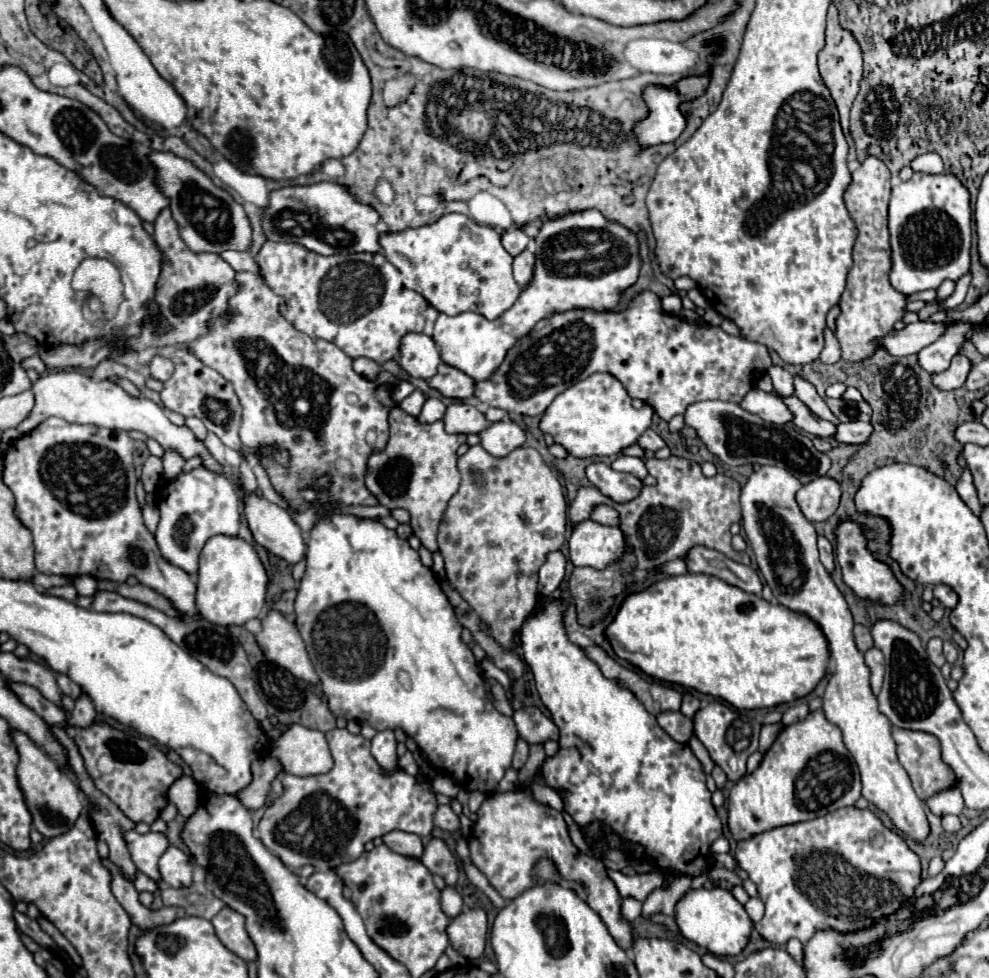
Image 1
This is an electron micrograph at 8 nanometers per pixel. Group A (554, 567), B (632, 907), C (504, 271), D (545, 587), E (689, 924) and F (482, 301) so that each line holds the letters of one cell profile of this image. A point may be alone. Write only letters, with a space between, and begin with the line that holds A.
A D
B
C F
E

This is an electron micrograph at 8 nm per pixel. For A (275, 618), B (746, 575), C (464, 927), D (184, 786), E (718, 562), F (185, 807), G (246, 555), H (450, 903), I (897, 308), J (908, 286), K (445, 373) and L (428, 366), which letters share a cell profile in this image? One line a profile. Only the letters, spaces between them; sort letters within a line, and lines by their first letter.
A
B E
C
D F
G
H
I
J
K
L

